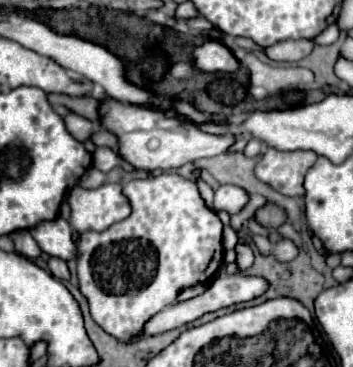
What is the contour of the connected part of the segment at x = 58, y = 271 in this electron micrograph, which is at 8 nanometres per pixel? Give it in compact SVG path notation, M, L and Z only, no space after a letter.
M50 257L48 259L48 269L56 279L70 279L70 271L66 267L66 261L58 259L58 257Z

